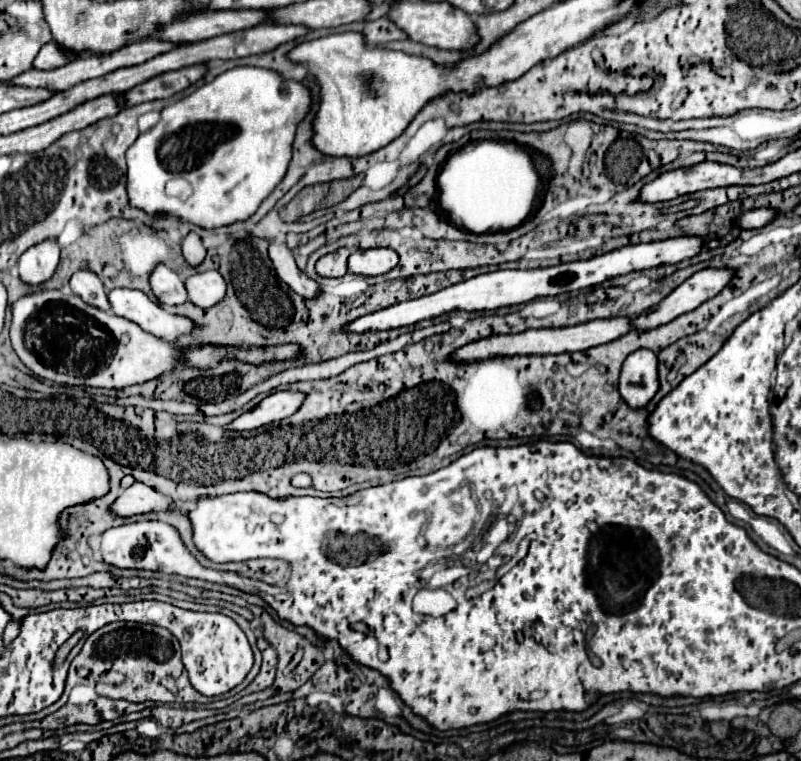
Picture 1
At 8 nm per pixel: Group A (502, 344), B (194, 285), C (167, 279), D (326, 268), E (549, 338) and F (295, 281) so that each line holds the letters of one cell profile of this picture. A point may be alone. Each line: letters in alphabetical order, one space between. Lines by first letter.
A E
B
C
D
F

